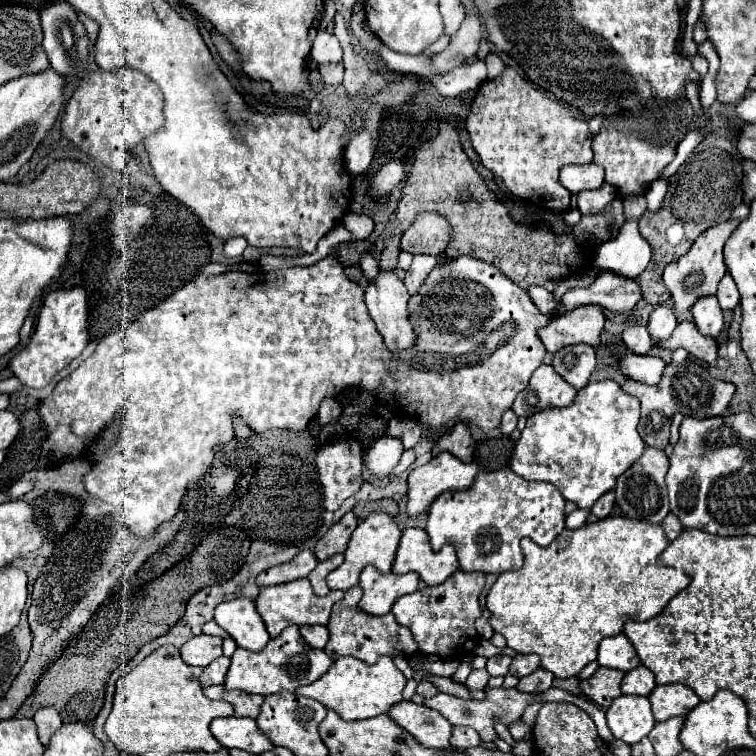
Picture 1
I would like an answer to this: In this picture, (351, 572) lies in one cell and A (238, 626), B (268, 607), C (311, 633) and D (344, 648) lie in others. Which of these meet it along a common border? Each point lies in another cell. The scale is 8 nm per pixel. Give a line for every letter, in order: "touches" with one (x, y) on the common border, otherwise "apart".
A: apart
B: touches (338, 589)
C: apart
D: touches (351, 587)

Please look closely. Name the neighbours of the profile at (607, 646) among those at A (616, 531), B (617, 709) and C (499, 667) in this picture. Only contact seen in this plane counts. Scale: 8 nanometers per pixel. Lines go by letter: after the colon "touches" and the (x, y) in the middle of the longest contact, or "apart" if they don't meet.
A: touches (603, 639)
B: apart
C: apart

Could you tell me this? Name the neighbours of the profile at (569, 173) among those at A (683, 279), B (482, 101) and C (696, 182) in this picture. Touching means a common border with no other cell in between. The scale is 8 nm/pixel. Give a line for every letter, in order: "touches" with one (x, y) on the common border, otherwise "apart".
A: apart
B: touches (566, 165)
C: apart

